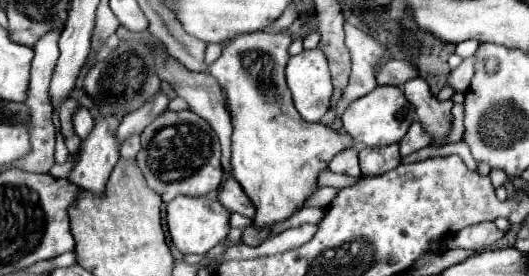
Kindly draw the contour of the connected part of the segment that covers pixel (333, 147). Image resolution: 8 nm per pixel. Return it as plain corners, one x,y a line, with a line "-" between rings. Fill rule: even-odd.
241,34
229,40
223,48
223,54
209,66
209,74
217,78
221,90
227,96
227,108
233,120
233,178
243,186
245,194
257,208
253,216
253,224
257,228
273,228
273,224
283,222
291,218
297,210
301,210
307,198
311,198
317,192
317,178
323,170
327,170
331,158
349,146
357,146
357,142
345,132
335,132
329,126
305,122
299,116
285,80
289,44
291,38
287,34

